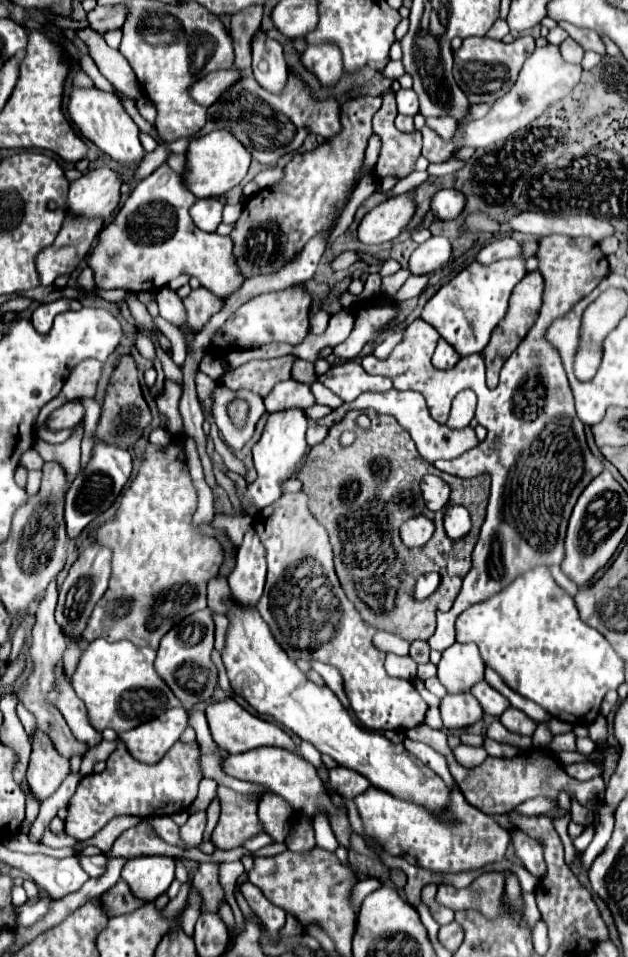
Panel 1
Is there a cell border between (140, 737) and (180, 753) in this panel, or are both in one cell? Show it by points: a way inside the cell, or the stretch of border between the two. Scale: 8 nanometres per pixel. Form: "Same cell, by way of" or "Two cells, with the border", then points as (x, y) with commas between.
Two cells, with the border (119, 738), (127, 745), (129, 754), (132, 757), (148, 765), (161, 761), (162, 757), (178, 741), (181, 741)

